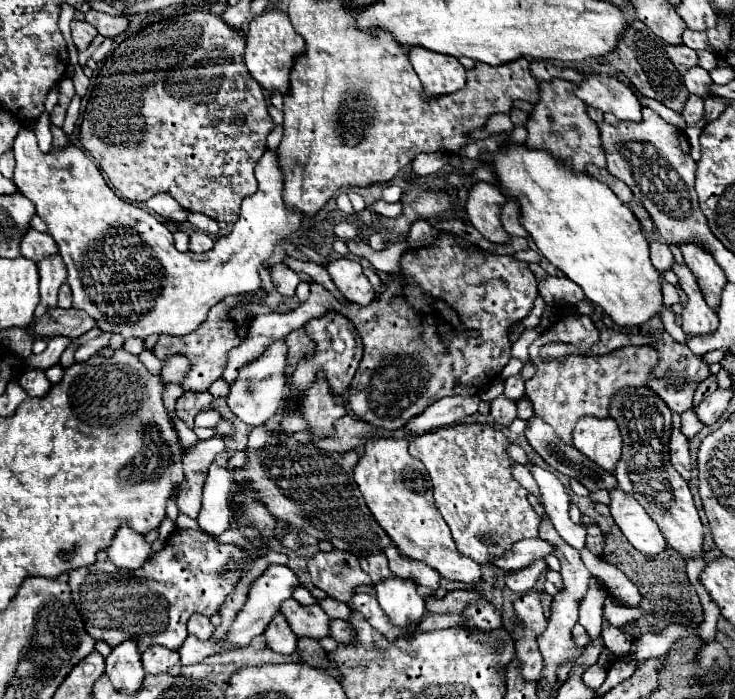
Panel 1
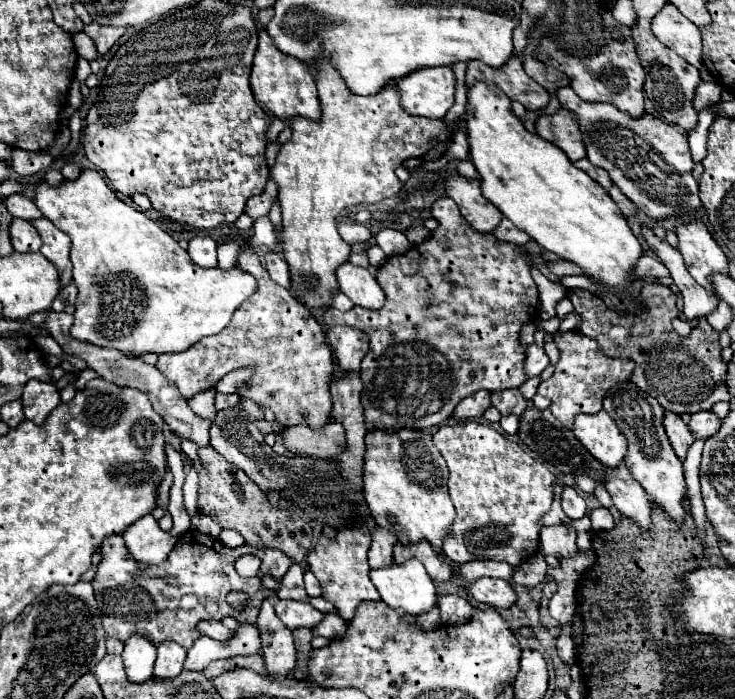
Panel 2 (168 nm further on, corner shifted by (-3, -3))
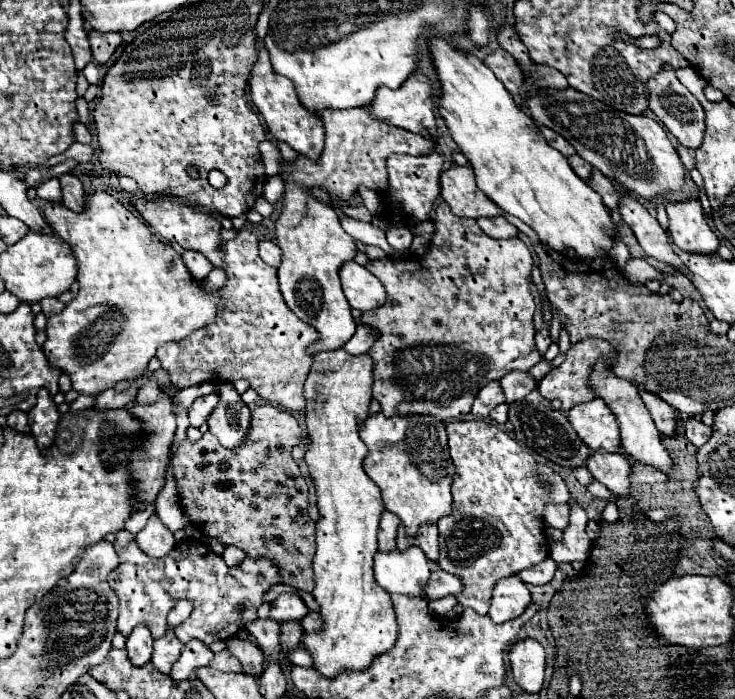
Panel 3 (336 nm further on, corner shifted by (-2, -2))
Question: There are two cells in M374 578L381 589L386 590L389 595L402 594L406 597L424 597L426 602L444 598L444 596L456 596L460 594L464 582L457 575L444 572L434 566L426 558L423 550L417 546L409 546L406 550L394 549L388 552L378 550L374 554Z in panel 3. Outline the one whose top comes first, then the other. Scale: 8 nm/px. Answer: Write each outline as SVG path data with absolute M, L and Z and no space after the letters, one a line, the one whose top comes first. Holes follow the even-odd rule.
M417 546L374 554L374 578L389 595L422 597L433 566Z
M433 566L430 572L428 585L425 585L423 597L426 602L444 598L444 596L456 596L460 594L464 582L461 582L457 575L444 572L439 567Z

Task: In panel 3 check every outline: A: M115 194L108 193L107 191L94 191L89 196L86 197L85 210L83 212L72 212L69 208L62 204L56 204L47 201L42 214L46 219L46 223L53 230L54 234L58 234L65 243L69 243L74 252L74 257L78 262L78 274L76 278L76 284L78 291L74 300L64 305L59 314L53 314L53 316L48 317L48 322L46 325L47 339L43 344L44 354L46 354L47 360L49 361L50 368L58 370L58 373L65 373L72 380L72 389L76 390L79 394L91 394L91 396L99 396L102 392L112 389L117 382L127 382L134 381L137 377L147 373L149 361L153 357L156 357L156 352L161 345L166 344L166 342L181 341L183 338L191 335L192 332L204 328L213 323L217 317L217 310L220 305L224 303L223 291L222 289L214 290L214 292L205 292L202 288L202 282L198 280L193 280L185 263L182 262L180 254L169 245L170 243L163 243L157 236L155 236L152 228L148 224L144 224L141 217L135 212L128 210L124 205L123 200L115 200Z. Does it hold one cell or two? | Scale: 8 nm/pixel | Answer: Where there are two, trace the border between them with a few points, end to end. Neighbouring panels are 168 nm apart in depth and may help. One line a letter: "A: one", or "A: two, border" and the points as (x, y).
A: one

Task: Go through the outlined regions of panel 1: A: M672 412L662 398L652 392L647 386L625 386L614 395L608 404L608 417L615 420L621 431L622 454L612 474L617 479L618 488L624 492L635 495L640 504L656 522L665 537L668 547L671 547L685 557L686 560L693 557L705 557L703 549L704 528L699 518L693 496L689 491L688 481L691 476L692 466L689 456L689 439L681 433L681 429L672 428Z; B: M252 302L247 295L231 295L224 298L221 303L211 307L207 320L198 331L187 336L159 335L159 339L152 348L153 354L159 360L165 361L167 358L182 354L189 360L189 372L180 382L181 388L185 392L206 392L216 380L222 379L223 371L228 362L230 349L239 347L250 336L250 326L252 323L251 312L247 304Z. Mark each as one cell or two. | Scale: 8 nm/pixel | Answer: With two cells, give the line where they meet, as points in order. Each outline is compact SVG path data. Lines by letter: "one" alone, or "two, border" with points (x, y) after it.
A: two, border (672, 428), (668, 445), (669, 459), (674, 469), (687, 481)
B: one

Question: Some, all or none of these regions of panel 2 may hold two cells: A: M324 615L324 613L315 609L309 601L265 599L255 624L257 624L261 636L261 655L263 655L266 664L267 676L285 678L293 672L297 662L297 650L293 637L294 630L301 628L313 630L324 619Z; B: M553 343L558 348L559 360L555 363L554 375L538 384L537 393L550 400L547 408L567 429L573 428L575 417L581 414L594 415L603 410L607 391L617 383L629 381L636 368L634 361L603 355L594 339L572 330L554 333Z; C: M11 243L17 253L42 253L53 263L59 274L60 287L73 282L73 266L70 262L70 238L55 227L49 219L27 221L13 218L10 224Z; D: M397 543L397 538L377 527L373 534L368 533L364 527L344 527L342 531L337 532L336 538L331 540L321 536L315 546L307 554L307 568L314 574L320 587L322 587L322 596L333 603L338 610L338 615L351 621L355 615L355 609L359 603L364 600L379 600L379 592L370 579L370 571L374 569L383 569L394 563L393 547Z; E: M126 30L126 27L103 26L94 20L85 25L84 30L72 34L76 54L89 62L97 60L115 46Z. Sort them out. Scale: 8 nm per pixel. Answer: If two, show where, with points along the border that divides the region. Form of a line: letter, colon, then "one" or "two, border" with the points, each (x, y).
A: two, border (272, 599), (276, 616), (292, 632)
B: one
C: two, border (31, 221), (41, 239), (39, 251)
D: two, border (371, 534), (370, 544), (366, 553), (367, 565), (370, 570)
E: two, border (82, 30), (93, 41), (99, 55)

